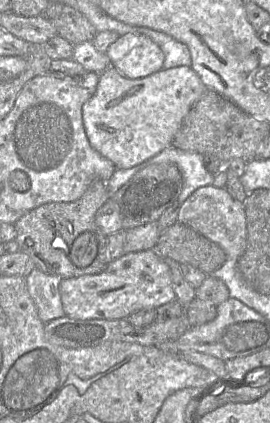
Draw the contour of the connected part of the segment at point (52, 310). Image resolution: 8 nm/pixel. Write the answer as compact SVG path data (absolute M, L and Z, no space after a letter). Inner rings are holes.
M34 268L25 278L29 294L43 323L65 316L61 302L60 282L63 278Z

